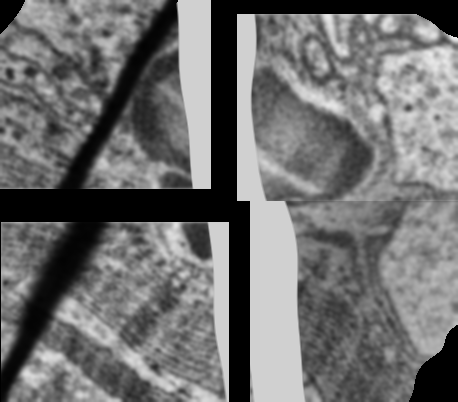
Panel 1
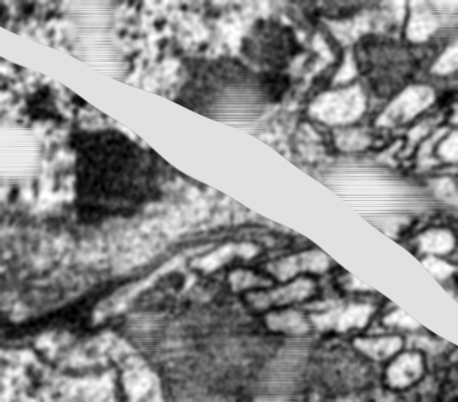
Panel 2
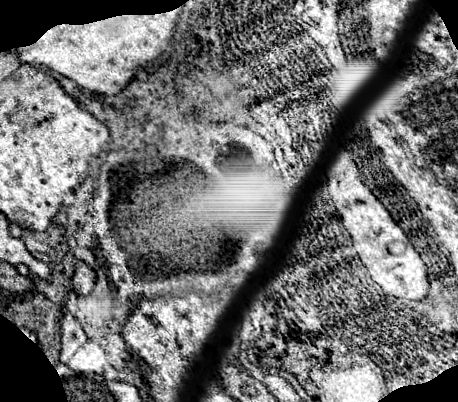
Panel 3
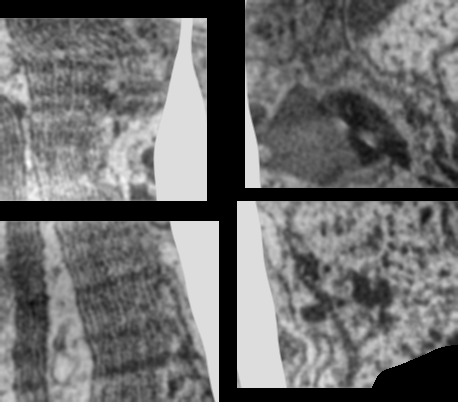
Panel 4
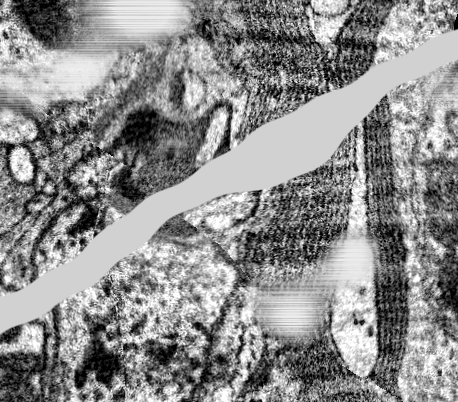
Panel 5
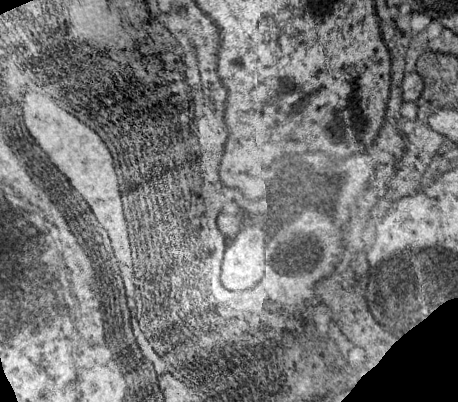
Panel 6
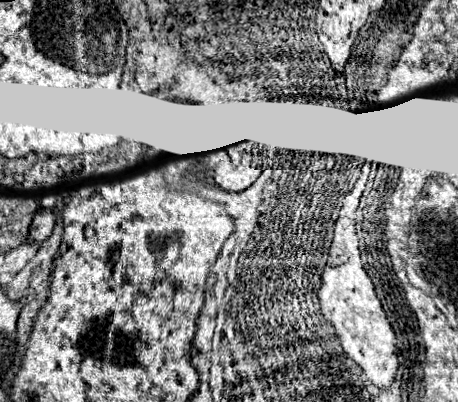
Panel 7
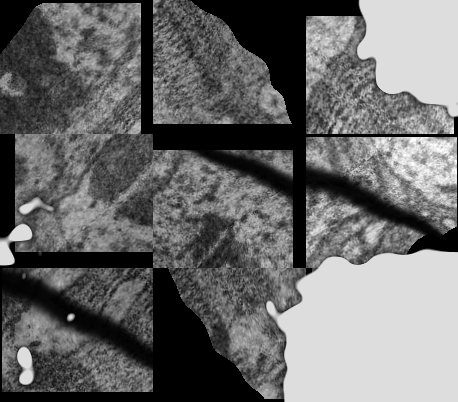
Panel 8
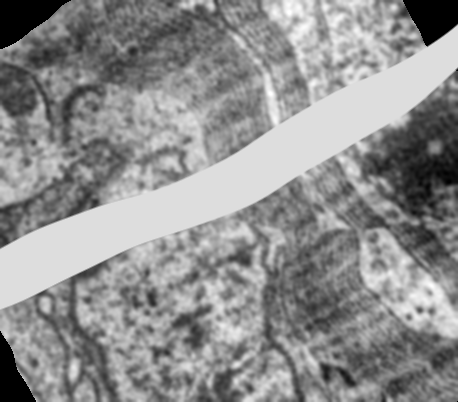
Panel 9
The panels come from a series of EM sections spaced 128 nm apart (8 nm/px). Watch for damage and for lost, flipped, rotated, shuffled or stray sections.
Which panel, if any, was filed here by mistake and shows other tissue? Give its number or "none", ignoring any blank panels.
2

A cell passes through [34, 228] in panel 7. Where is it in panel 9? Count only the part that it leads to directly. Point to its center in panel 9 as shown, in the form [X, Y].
[85, 398]

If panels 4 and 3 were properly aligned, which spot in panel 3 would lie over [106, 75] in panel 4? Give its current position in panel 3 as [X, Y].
[229, 61]

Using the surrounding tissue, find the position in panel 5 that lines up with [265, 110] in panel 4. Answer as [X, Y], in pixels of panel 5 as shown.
[197, 112]

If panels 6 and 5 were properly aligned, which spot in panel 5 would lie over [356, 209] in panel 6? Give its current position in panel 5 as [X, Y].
[117, 118]

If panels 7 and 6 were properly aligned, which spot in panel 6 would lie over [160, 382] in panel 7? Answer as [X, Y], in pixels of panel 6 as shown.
[250, 49]

